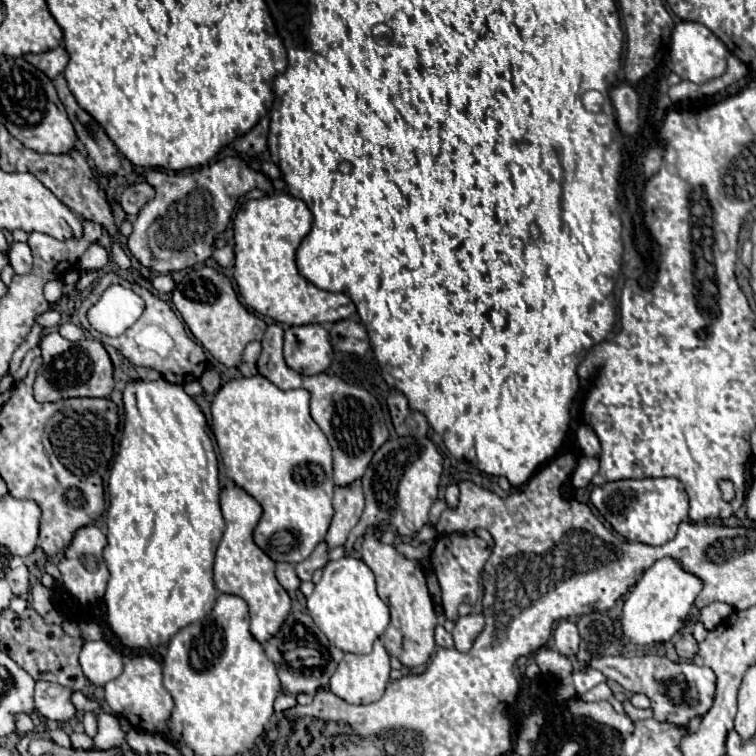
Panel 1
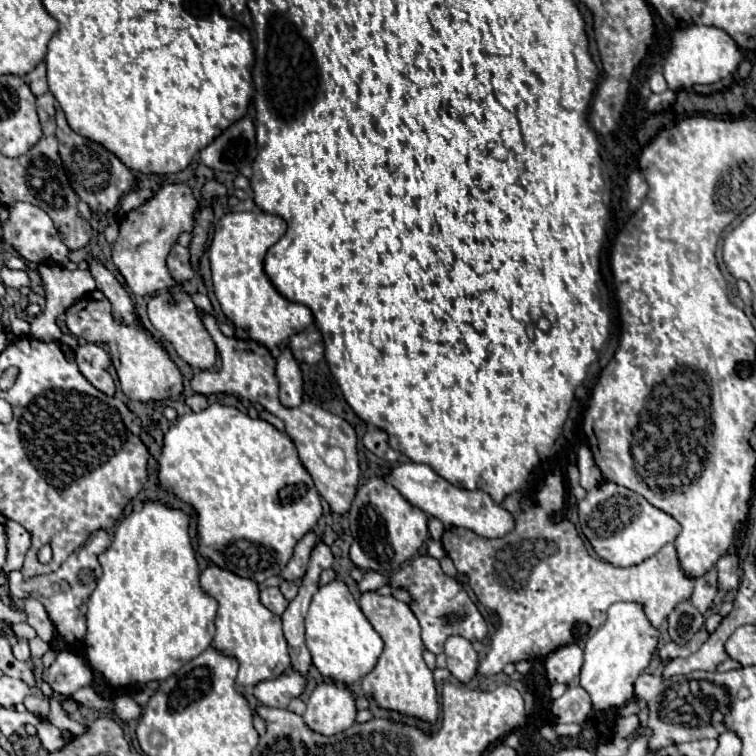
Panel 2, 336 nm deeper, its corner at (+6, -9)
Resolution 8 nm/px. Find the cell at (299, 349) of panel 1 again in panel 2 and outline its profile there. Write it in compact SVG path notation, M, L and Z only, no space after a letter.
M288 349L276 359L276 379L280 387L280 403L284 407L298 407L302 403L302 373L296 357Z

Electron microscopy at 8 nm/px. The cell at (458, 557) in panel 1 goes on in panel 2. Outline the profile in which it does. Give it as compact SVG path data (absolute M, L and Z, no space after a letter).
M418 555L412 561L408 561L398 573L390 577L390 585L394 589L404 589L410 593L412 601L408 603L412 613L416 615L420 629L422 629L422 643L424 649L438 655L444 649L444 643L452 635L460 635L468 641L484 641L486 637L486 623L472 599L468 597L466 589L452 577L448 577L440 569L440 561L430 555Z

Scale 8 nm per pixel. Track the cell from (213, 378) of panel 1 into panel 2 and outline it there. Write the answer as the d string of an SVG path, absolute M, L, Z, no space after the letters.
M193 394L186 399L186 404L194 412L200 412L209 406L207 398L204 395Z

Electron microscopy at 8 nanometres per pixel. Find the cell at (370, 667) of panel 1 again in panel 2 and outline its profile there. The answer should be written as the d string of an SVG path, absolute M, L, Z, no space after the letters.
M322 683L312 691L302 719L314 733L342 733L356 719L354 695L348 691L348 687L336 683Z

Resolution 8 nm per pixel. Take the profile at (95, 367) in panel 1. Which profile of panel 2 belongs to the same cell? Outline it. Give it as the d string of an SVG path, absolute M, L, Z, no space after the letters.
M84 343L76 351L80 373L102 393L114 395L114 379L110 375L110 355L96 343Z

